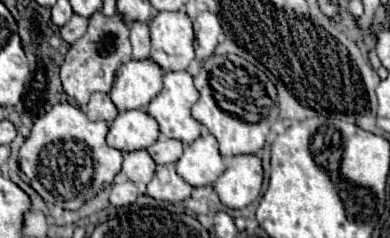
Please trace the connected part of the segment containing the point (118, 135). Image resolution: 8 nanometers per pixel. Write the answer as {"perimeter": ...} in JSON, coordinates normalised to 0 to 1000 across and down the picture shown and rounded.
{"perimeter":[[[374,466],[303,475],[282,525],[272,601],[313,643],[379,626],[405,584],[405,517]]]}

